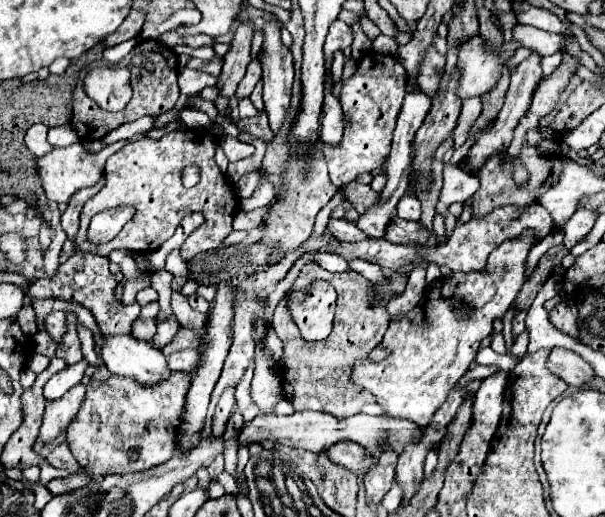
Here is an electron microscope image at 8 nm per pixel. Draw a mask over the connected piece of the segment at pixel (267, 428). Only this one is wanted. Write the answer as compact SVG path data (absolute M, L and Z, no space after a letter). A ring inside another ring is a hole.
M294 412L292 416L276 416L276 414L266 414L266 416L256 416L252 422L246 422L244 428L240 430L238 444L254 444L254 442L264 442L272 440L282 446L290 448L304 448L310 452L322 452L330 444L336 444L336 440L352 440L360 444L362 448L372 448L372 444L378 444L380 438L386 438L388 444L396 444L392 452L400 454L400 448L408 442L420 440L422 428L412 428L412 424L404 424L404 420L384 420L382 416L364 416L364 414L354 414L350 418L338 420L332 414L326 412Z

